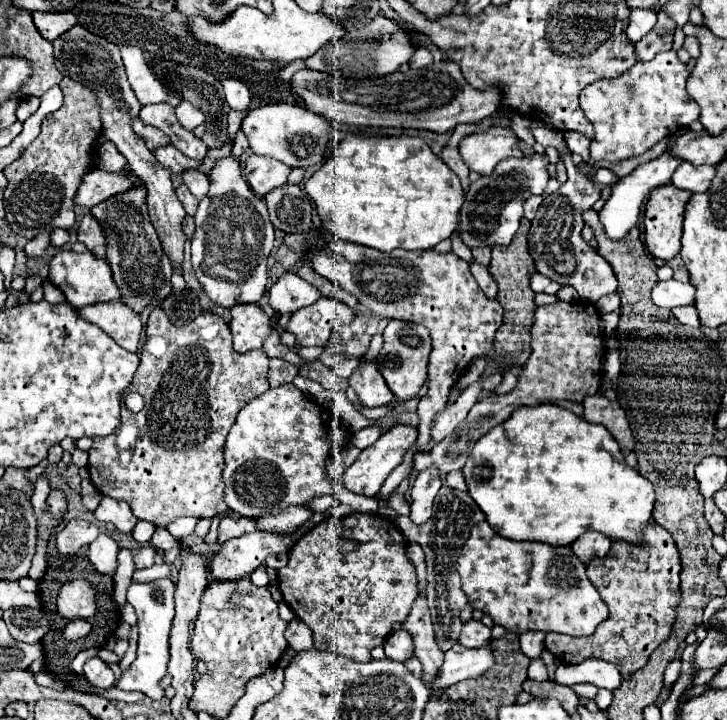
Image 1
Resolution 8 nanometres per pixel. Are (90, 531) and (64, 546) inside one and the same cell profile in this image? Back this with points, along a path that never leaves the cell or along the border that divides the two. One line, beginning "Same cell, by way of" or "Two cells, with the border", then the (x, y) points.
Same cell, by way of (77, 535)

